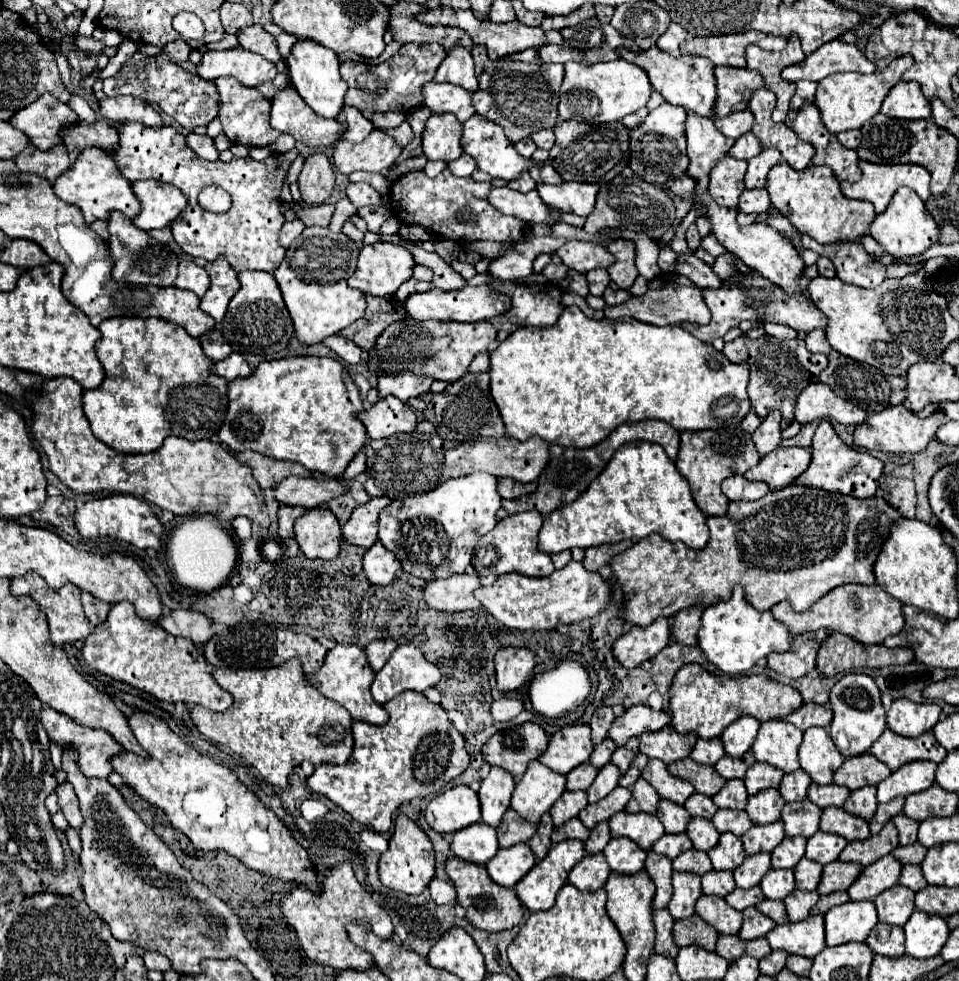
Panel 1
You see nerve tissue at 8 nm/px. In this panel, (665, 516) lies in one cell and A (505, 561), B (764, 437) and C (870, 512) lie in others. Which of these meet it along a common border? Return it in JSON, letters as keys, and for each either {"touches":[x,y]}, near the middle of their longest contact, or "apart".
{"A":{"touches":[538,540]},"B":"apart","C":{"touches":[680,541]}}

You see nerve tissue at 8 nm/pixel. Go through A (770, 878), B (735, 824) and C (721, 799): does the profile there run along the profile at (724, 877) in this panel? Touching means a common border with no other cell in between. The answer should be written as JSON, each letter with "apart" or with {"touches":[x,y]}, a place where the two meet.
{"A":"apart","B":"apart","C":"apart"}

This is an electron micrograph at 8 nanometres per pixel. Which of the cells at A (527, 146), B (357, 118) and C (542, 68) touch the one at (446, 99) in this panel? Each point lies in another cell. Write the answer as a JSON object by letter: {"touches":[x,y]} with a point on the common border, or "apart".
{"A":"apart","B":"apart","C":{"touches":[473,104]}}

